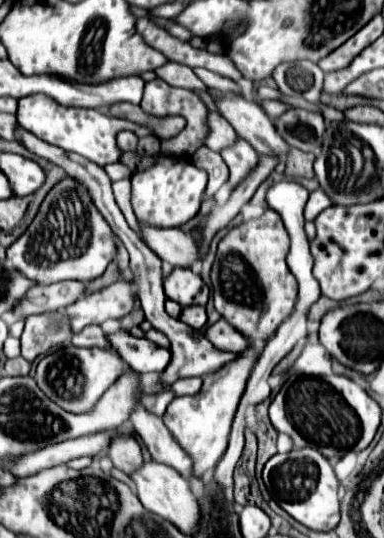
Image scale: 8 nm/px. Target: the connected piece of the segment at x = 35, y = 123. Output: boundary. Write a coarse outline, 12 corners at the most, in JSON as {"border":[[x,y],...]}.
{"border":[[44,93],[18,99],[18,125],[102,167],[118,131],[148,129]]}

